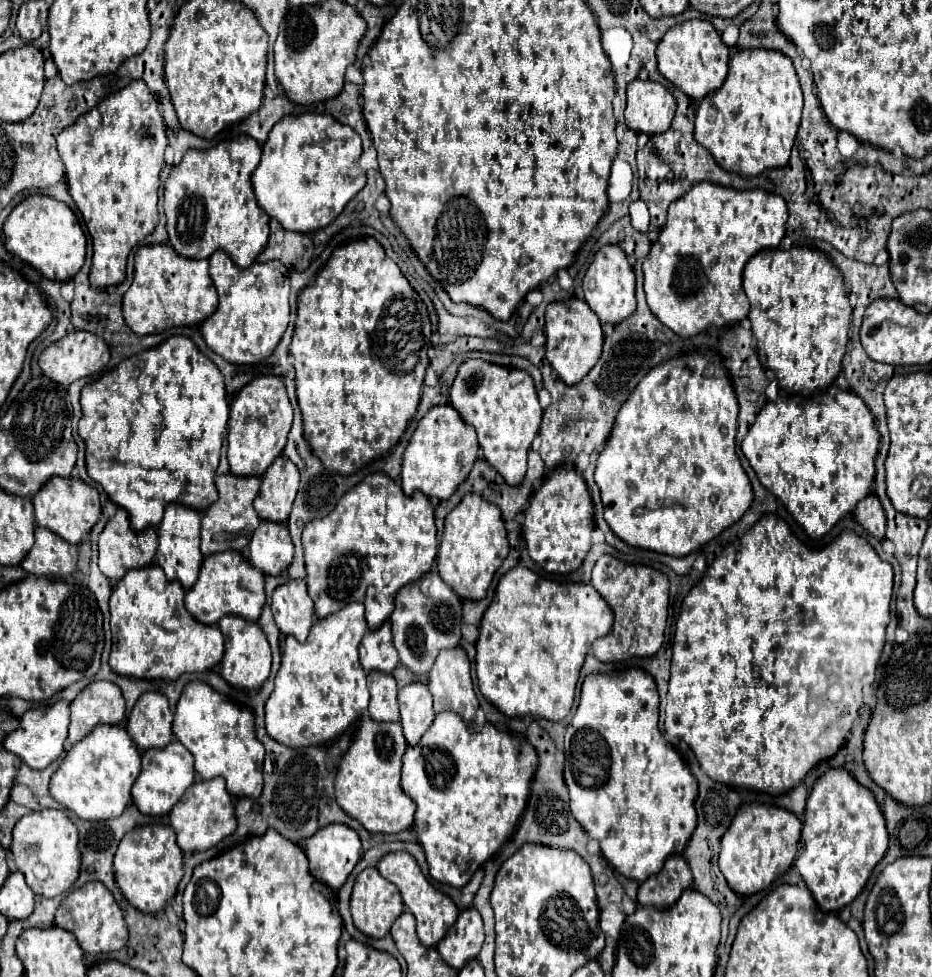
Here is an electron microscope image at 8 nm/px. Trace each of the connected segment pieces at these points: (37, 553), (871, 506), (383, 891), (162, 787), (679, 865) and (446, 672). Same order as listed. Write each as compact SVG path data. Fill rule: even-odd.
M35 528L35 544L21 562L23 570L33 576L65 578L77 566L77 546L67 544L47 528Z
M869 494L865 500L861 500L861 504L857 504L855 520L869 534L873 534L877 540L885 538L887 518L885 518L885 510L883 510L883 506L881 506L881 502L879 502L879 498L875 494Z
M365 868L357 878L355 878L355 886L353 886L353 894L351 894L351 914L353 914L353 922L355 926L371 936L371 938L383 938L391 924L395 922L395 918L403 912L403 900L399 890L385 878L379 876L377 868Z
M173 740L165 748L151 748L143 754L143 768L131 788L131 796L133 796L135 806L143 814L163 816L163 814L171 812L171 808L177 804L177 800L185 794L185 790L193 782L195 782L193 754L189 750L185 750L185 746L181 746L177 740Z
M673 854L665 860L661 872L647 878L637 892L637 902L643 906L669 908L681 896L683 890L693 886L693 874L687 860L681 854Z
M461 646L451 648L451 650L441 650L431 672L429 672L429 690L433 694L433 708L435 712L443 710L453 710L457 712L465 722L475 718L475 712L479 708L479 702L473 692L473 682L471 682L471 672L469 672L469 658Z

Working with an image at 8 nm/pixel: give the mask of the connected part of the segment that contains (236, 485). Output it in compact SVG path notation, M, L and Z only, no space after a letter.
M221 474L221 476L215 476L215 486L217 486L219 498L203 512L201 552L203 552L203 556L215 554L215 552L225 552L225 550L243 552L243 548L249 544L249 536L259 526L259 516L253 508L253 500L259 492L259 478Z

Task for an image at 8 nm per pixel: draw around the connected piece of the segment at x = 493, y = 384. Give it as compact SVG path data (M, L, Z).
M467 360L459 366L453 380L451 406L475 428L485 460L497 468L507 484L521 484L527 472L527 452L543 418L533 378L519 368Z

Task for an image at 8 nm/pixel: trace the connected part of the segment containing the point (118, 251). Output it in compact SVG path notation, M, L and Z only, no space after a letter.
M133 80L123 90L107 96L57 136L57 148L65 164L69 194L73 196L75 206L79 208L93 238L93 266L89 280L95 288L121 284L125 280L125 264L131 248L157 226L157 188L165 146L167 134L159 114L159 102L147 90L143 80Z

